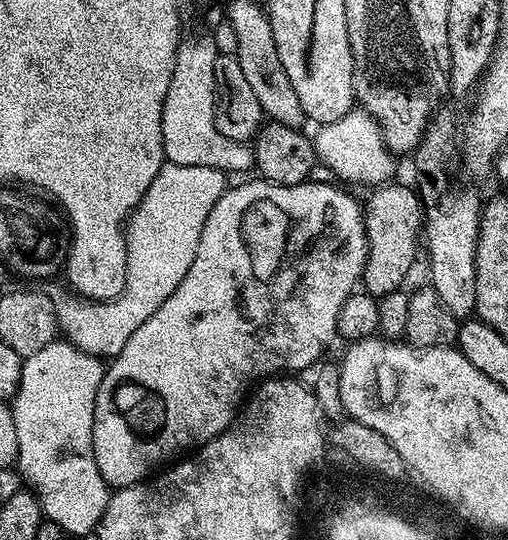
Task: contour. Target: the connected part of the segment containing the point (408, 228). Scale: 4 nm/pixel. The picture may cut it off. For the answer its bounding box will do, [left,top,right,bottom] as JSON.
[363,181,423,297]

